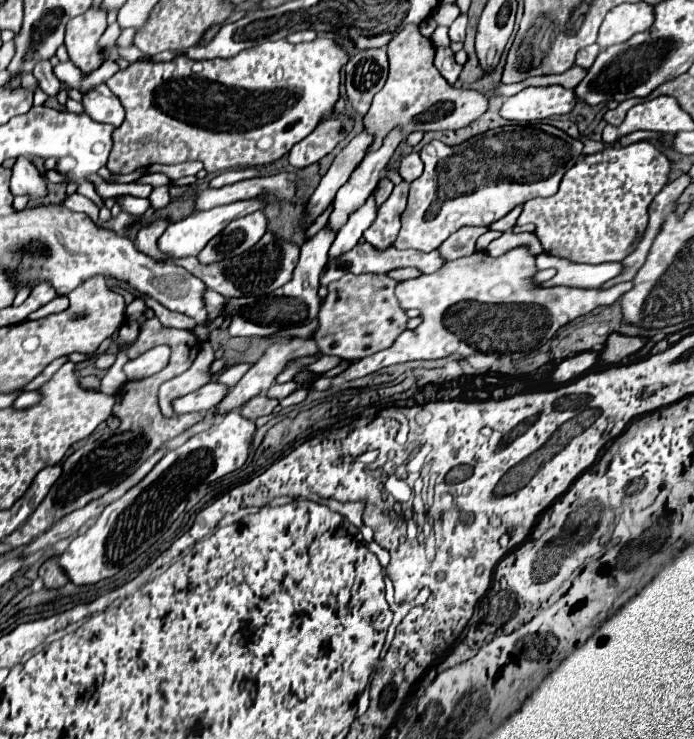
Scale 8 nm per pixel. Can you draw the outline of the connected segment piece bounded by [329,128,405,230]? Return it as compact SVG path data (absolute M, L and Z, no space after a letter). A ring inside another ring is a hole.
M401 128L391 130L385 136L381 148L367 152L365 158L361 160L361 164L353 170L351 178L339 188L339 192L335 196L333 212L329 216L335 230L339 230L341 224L345 222L345 218L349 218L349 210L355 210L357 206L361 206L361 202L365 202L365 198L369 198L369 194L377 188L385 166L389 164L393 152L397 150L397 146L401 144L403 138L405 136L401 134Z

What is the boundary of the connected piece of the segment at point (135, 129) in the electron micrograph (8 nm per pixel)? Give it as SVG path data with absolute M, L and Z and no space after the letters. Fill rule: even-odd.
M317 36L313 42L301 42L301 44L289 44L287 40L277 42L263 42L259 46L251 46L241 50L239 54L231 58L213 58L213 60L191 60L185 54L175 56L171 62L151 64L151 62L133 62L127 70L119 70L115 74L115 96L121 100L125 108L125 120L123 124L113 132L113 150L107 160L107 168L113 174L131 174L137 168L151 166L151 164L181 164L187 160L199 160L203 162L207 172L223 172L229 168L247 168L247 166L263 166L269 162L279 160L285 156L297 142L301 142L309 132L313 132L313 126L333 110L335 102L339 100L339 74L341 68L349 62L349 54L331 38Z

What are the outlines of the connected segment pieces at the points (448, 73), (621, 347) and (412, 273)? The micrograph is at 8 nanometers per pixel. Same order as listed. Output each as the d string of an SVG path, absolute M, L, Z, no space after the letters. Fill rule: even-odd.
M437 46L435 66L437 66L439 74L441 74L449 84L455 84L455 80L458 80L463 69L463 66L455 61L454 53L451 52L449 46Z
M611 334L607 338L605 348L599 354L599 362L603 366L615 366L619 364L623 358L635 354L641 346L645 344L643 338L627 338L627 336L619 336L619 334Z
M401 268L401 270L395 270L395 272L393 270L389 272L389 278L397 280L397 282L411 280L411 278L417 278L417 276L421 276L421 272L417 268Z

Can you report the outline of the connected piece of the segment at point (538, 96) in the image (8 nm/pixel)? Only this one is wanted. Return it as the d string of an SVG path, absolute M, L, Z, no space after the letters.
M563 86L525 88L505 100L501 116L513 122L535 122L557 114L567 114L575 104L577 98L573 98L573 90L565 90Z

